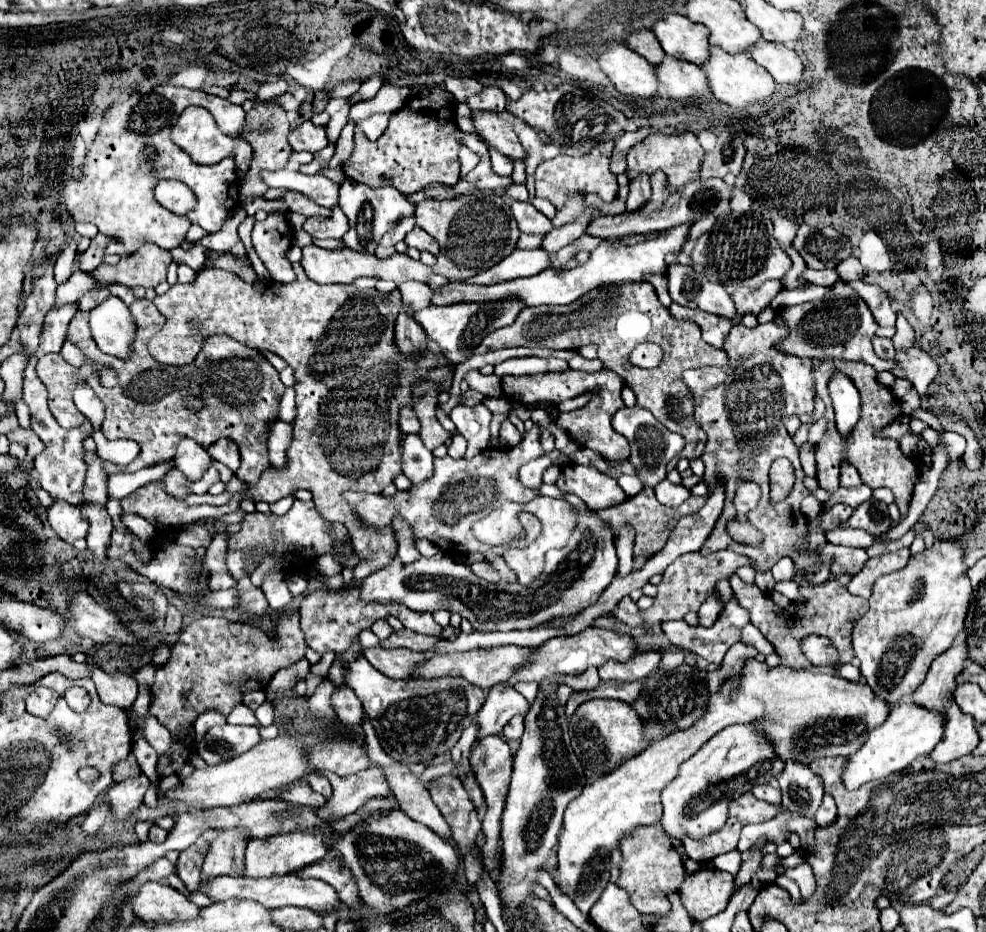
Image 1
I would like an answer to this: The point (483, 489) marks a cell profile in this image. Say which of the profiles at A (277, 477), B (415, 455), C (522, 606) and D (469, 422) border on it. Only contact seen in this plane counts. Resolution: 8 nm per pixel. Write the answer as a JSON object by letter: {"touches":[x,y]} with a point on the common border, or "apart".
{"A":{"touches":[355,510]},"B":{"touches":[430,477]},"C":{"touches":[446,551]},"D":{"touches":[474,455]}}

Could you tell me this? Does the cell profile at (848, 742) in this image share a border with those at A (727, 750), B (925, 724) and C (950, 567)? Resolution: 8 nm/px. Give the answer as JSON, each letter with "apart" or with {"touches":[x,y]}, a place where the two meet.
{"A":{"touches":[710,739]},"B":{"touches":[870,732]},"C":{"touches":[875,693]}}

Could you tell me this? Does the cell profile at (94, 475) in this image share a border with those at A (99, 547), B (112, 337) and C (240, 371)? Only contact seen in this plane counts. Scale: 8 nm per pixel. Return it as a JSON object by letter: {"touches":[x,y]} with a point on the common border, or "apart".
{"A":{"touches":[94,502]},"B":"apart","C":{"touches":[104,469]}}

